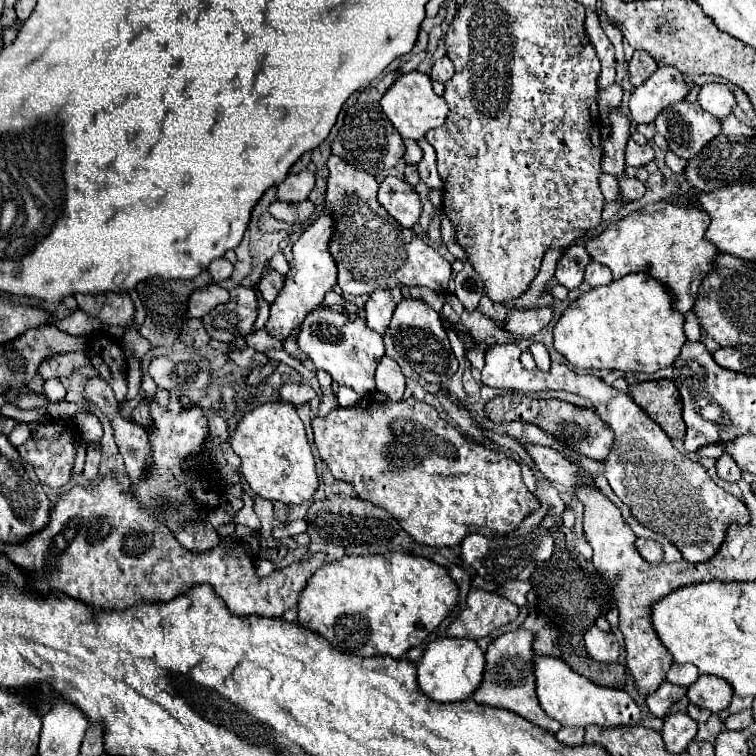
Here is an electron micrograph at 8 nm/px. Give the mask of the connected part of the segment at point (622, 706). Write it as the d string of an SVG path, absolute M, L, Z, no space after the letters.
M533 655L533 669L535 669L533 673L535 673L537 697L539 697L543 711L549 717L557 719L561 725L569 725L569 727L587 727L587 725L617 727L617 725L639 723L639 707L623 689L593 685L593 681L587 681L587 677L575 673L559 657Z

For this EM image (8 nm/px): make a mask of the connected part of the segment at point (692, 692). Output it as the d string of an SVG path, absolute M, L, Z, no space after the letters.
M699 675L699 679L687 691L689 703L701 709L709 709L711 713L727 709L731 697L733 697L731 685L727 685L727 681L715 675Z

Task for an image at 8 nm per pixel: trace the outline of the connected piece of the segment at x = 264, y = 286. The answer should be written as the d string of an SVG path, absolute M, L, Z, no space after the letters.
M265 267L265 273L259 281L259 291L263 293L263 299L271 305L281 289L283 289L283 275Z

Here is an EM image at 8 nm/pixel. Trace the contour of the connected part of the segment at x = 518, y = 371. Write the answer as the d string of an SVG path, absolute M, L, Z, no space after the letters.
M495 345L485 353L483 385L505 391L569 391L585 395L593 401L597 415L615 431L615 443L605 459L605 477L615 495L631 509L631 515L639 523L647 523L655 533L673 539L673 545L681 551L689 563L705 563L715 555L725 541L725 533L731 523L747 525L751 521L747 507L741 499L723 491L709 475L707 469L681 455L665 431L627 395L621 393L593 375L573 373L567 365L553 361L551 371L527 371L519 361L519 345Z

